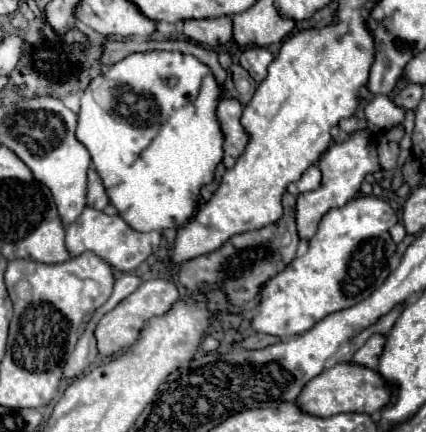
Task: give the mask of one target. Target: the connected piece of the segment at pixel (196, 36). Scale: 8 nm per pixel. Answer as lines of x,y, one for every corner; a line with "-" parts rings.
228,16
222,18
206,18
206,20
186,20
184,34
204,46
226,44
232,38
232,20

